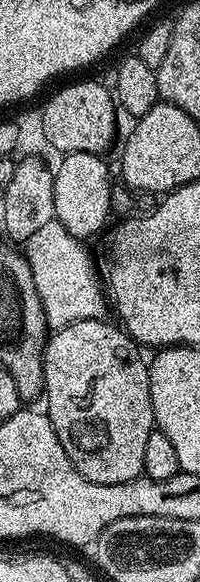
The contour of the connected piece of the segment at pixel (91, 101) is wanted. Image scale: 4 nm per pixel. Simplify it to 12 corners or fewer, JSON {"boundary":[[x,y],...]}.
{"boundary":[[74,82],[47,100],[44,132],[64,155],[102,156],[115,99]]}

